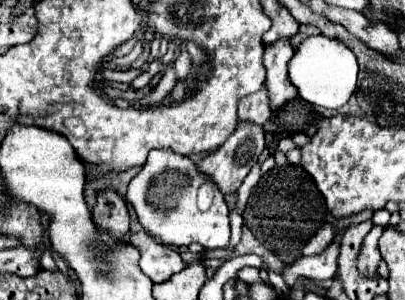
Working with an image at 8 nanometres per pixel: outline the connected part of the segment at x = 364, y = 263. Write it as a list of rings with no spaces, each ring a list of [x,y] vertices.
[[[372,227],[372,231],[362,241],[356,265],[364,277],[374,277],[378,271],[378,265],[382,263],[382,255],[378,251],[378,239],[382,237],[382,233],[384,233],[382,227]]]

